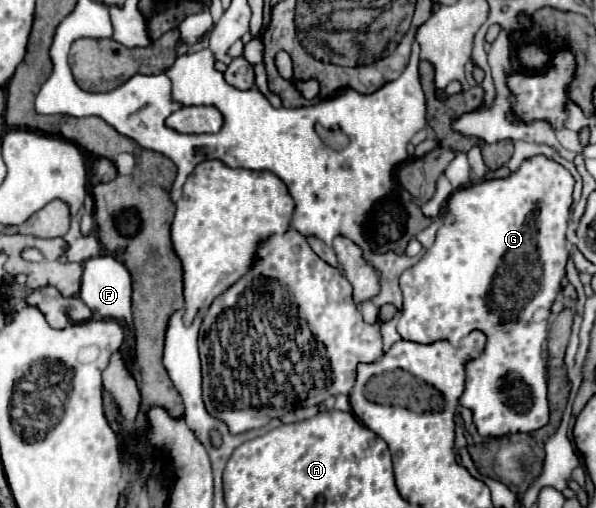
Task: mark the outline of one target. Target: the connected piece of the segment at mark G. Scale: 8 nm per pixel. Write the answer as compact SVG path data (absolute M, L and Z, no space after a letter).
M534 157L522 163L522 167L512 173L508 179L486 179L480 183L474 183L470 187L458 189L450 199L448 199L448 223L444 227L438 229L436 233L436 241L434 245L426 251L426 255L410 269L406 269L400 275L400 287L404 293L404 305L402 305L402 315L398 321L398 333L402 335L402 339L408 341L416 341L416 343L432 343L438 339L448 339L452 345L458 345L458 341L468 335L472 329L480 329L482 333L486 333L488 343L484 353L476 359L470 361L466 365L466 389L464 395L460 399L460 403L468 409L472 409L474 413L474 425L478 429L480 435L484 437L502 437L502 435L510 435L510 433L520 433L520 431L536 431L540 427L544 427L548 423L548 399L546 399L546 363L542 359L542 343L546 341L548 335L548 315L550 315L550 307L554 303L554 297L558 295L558 291L562 289L562 279L564 279L564 267L566 267L566 257L568 257L568 249L566 249L566 231L568 231L568 209L572 205L572 187L574 187L574 179L568 173L568 169L564 169L562 165L558 165L556 161L550 161L546 157Z

